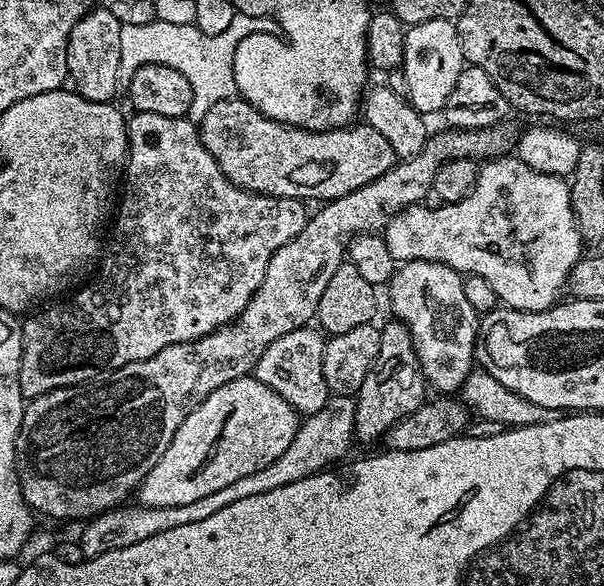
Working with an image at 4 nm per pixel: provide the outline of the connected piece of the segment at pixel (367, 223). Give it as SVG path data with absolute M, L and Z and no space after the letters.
M502 124L479 128L478 130L444 128L445 130L439 131L438 134L435 134L435 132L430 133L425 147L417 155L402 157L383 176L379 176L379 180L371 180L371 184L363 184L363 188L355 188L355 192L347 192L347 196L339 196L334 202L324 203L318 209L321 211L318 214L314 213L309 221L306 222L303 232L299 232L299 236L295 236L295 240L283 244L283 248L279 248L279 252L275 252L275 256L271 256L271 264L267 264L267 272L263 276L263 284L259 284L255 296L251 296L247 308L243 308L243 312L235 321L228 322L226 326L220 326L215 332L211 332L194 342L171 344L171 348L163 348L163 352L155 352L155 356L151 356L147 360L139 360L135 364L127 364L123 368L102 374L100 378L90 378L88 382L81 382L77 386L64 386L58 390L40 394L37 398L32 399L25 407L21 427L17 433L17 479L21 485L23 496L27 500L27 504L38 515L46 514L49 518L83 518L82 520L90 520L98 514L104 514L105 511L112 511L120 507L126 501L124 498L128 494L130 497L137 487L141 485L141 481L147 476L147 472L151 472L151 468L155 468L155 464L159 464L159 456L163 456L163 452L167 452L167 444L171 444L171 440L175 436L179 424L183 424L183 420L188 416L189 411L198 402L202 402L211 392L215 392L215 388L223 388L223 384L227 384L231 380L252 375L259 364L259 356L263 356L263 352L267 352L269 345L275 340L279 340L279 336L287 336L287 332L295 332L296 330L308 327L316 319L319 299L323 297L323 292L327 289L331 276L335 276L335 272L346 261L347 247L351 239L357 237L359 234L376 234L384 231L385 225L401 210L405 210L408 206L424 203L426 193L432 191L435 176L444 162L459 160L460 158L488 160L490 158L506 157L515 146L515 134L512 134L507 127L508 125Z

